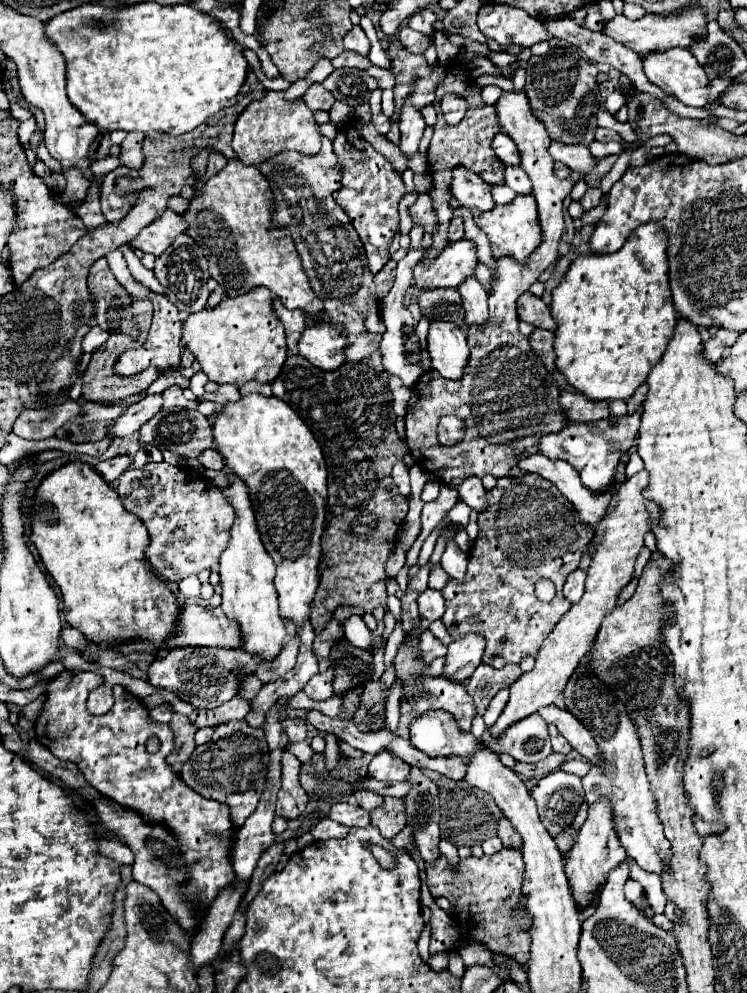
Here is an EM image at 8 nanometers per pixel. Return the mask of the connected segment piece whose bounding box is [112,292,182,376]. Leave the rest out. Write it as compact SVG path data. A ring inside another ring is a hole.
M150 292L148 294L148 300L152 302L154 306L154 314L152 314L152 326L148 330L148 338L146 342L136 349L128 349L122 352L122 356L118 356L116 364L114 364L114 374L120 374L120 376L134 376L138 372L142 372L144 368L148 366L156 366L160 374L164 376L172 376L178 372L180 368L181 360L181 347L180 347L180 318L178 318L178 310L176 306L164 296L164 294L156 294L156 292Z

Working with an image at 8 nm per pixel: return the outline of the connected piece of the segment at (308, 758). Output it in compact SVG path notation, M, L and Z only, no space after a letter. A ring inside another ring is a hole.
M296 742L296 744L290 744L290 752L302 762L302 764L312 764L312 758L314 758L314 750L310 748L308 742Z

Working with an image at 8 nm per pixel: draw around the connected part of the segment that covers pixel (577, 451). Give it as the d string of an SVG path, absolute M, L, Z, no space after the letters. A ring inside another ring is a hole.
M640 410L634 414L626 414L622 418L608 416L598 422L584 422L584 424L568 422L560 432L542 436L538 448L544 456L566 460L568 464L572 464L578 470L582 484L594 492L600 492L600 490L606 490L614 480L616 466L622 454L626 454L628 448L634 444L638 428L640 428Z

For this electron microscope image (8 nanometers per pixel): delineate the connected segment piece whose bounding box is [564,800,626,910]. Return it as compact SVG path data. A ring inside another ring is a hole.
M600 800L598 804L590 806L588 818L582 824L582 828L578 830L578 836L576 836L572 848L564 854L566 878L570 884L572 896L582 910L586 910L592 904L594 896L598 896L598 888L606 882L608 874L624 860L626 860L626 852L622 852L622 846L618 844L618 838L614 836L610 804L606 804L606 800Z

